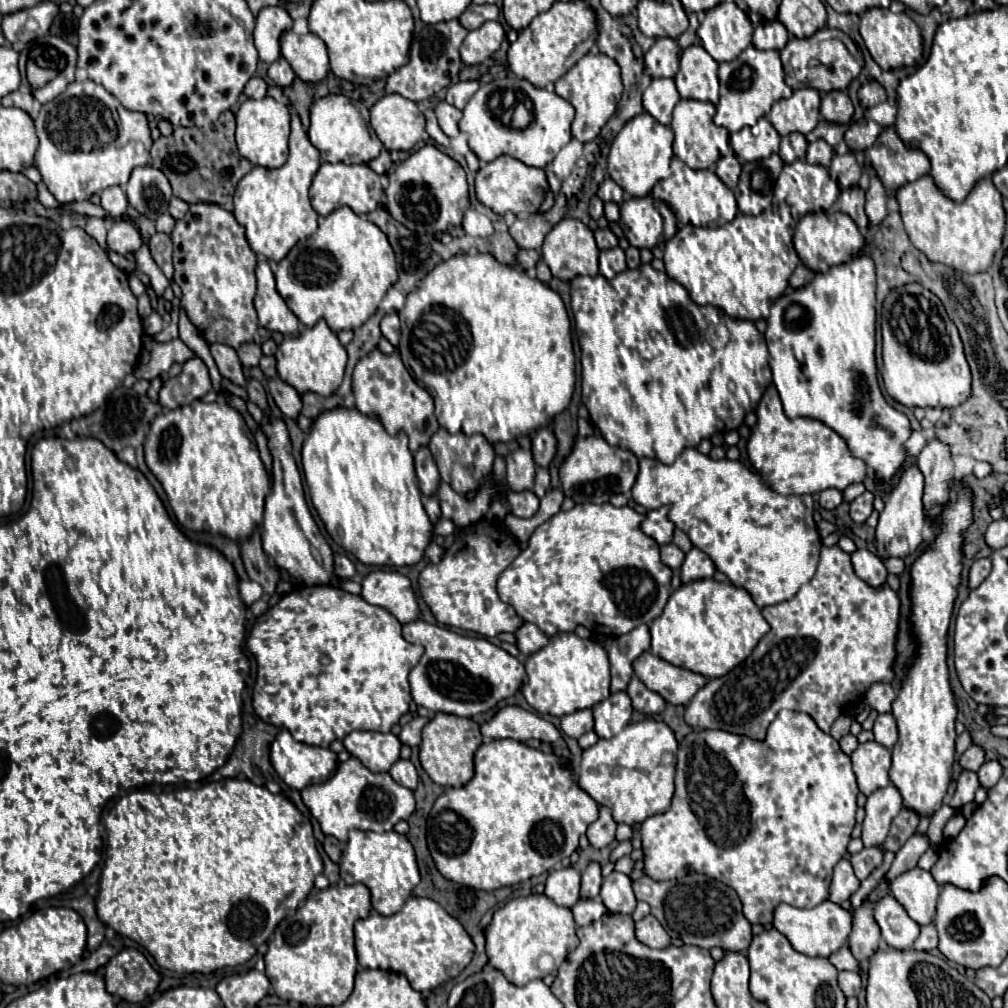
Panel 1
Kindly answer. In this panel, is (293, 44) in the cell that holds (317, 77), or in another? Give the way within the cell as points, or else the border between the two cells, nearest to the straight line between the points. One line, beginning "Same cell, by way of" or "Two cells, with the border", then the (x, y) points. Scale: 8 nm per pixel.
Same cell, by way of (318, 64)

